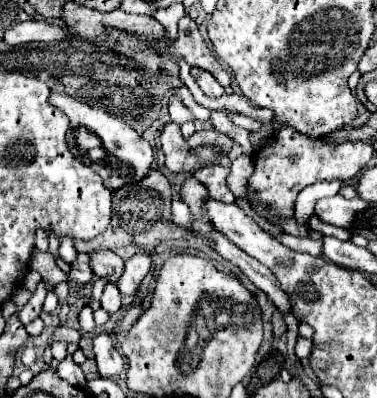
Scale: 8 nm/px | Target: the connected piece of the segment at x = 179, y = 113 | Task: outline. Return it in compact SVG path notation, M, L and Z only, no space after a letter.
M174 98L174 102L178 102L178 104L176 104L176 106L174 106L174 104L170 106L170 120L172 120L172 122L184 124L184 122L188 122L188 120L194 120L194 116L184 108L184 104L182 104L180 100Z

